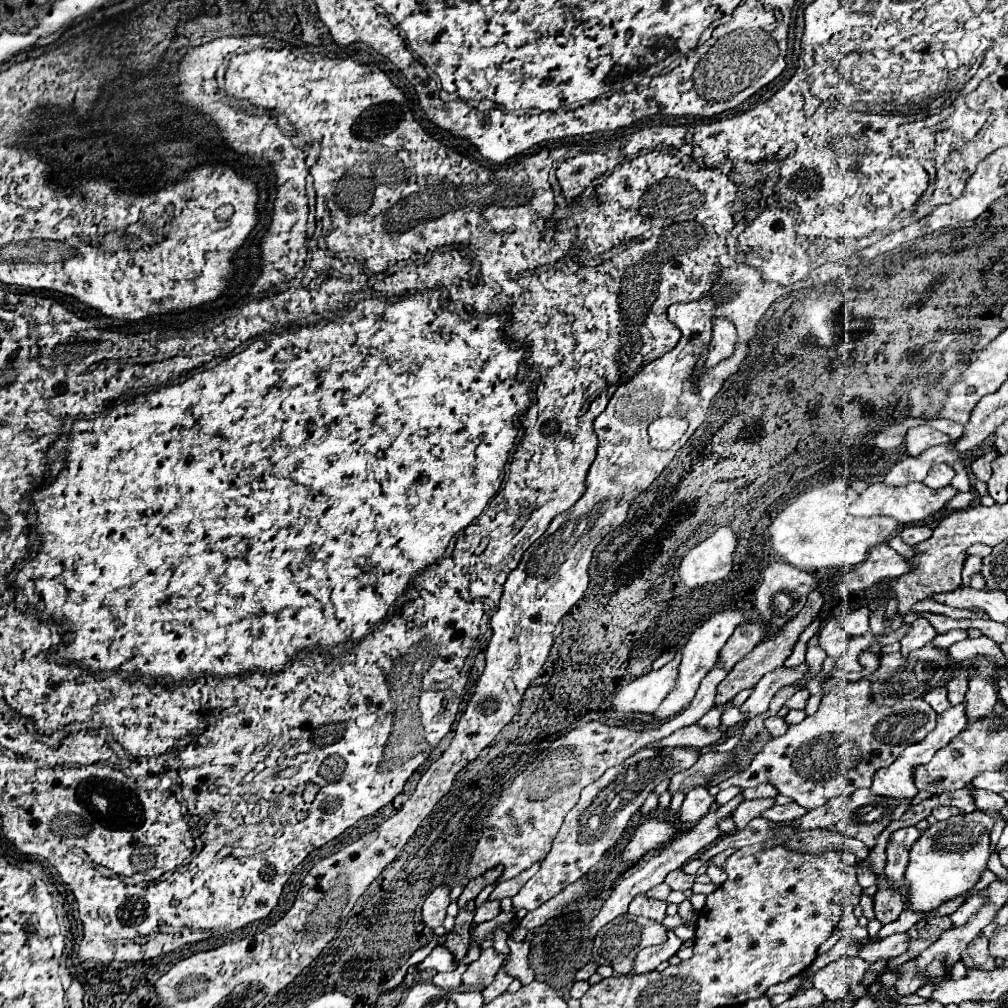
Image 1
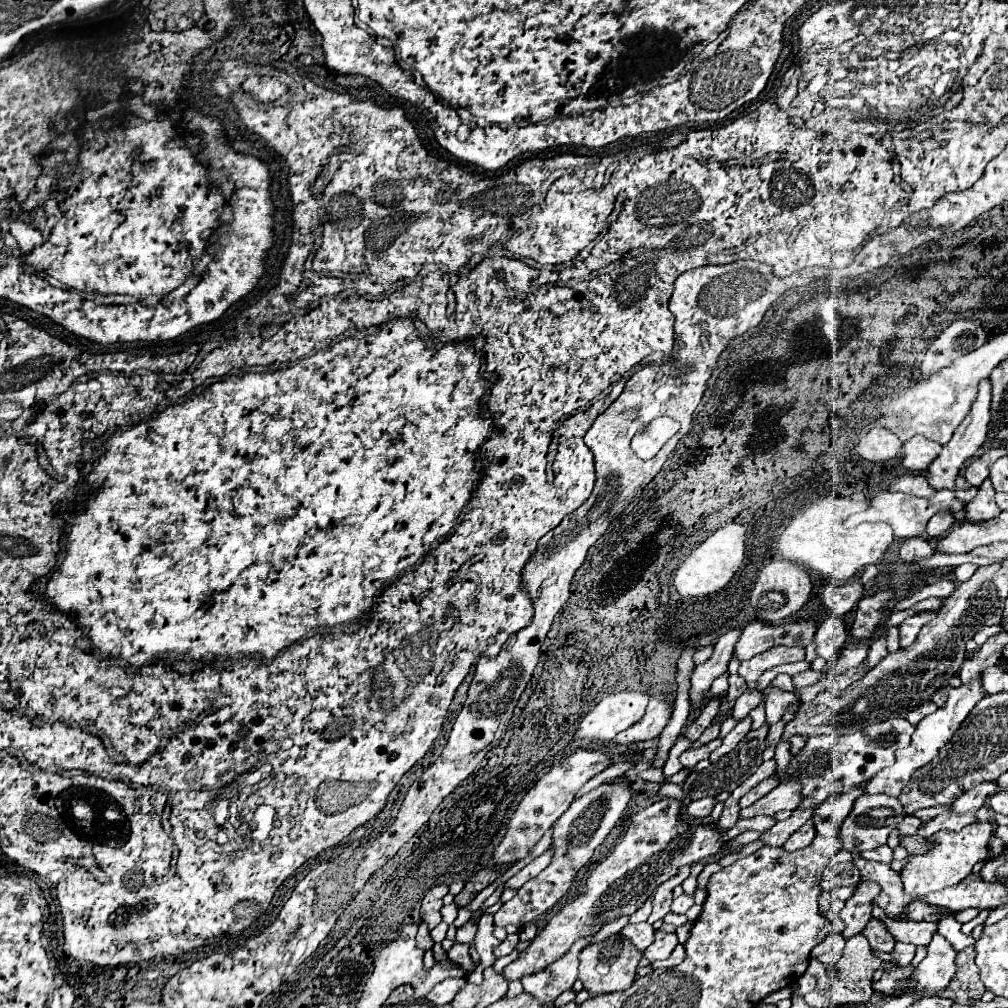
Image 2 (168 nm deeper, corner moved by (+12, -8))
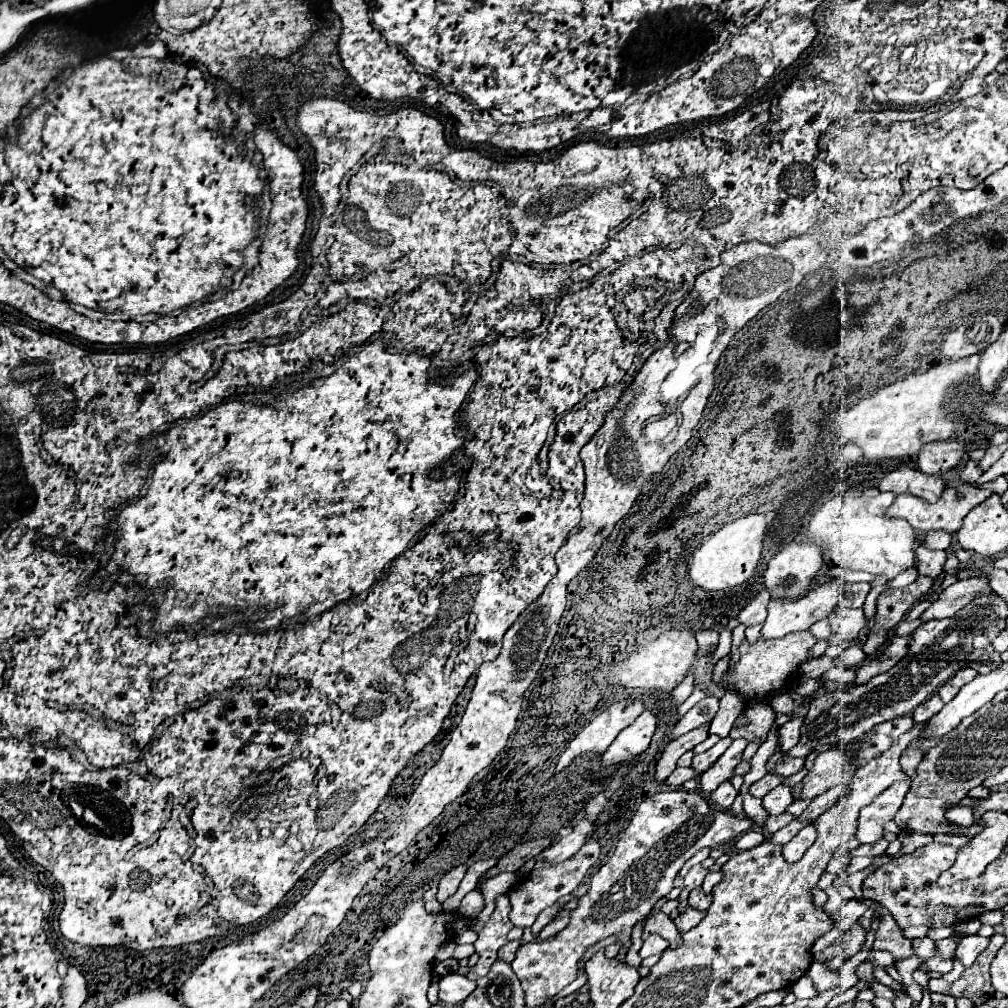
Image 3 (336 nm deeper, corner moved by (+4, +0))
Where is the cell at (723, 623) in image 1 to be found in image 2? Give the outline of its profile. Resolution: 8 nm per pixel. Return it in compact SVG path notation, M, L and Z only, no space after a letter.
M652 698L648 702L646 716L640 722L636 722L634 726L630 726L628 730L620 732L614 742L628 744L628 742L642 742L642 740L656 738L656 736L660 736L660 732L668 724L670 716L672 716L670 702L666 698Z

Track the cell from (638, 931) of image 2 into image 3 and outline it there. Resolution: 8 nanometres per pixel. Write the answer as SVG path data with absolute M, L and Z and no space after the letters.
M650 934L650 936L644 940L642 948L640 948L640 956L642 956L642 958L648 958L648 956L652 956L652 954L658 954L658 956L660 956L666 948L668 948L668 942L666 942L664 938L660 938L658 934Z

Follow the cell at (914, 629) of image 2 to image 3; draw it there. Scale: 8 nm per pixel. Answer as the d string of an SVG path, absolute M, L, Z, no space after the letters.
M986 574L972 576L966 580L958 580L956 584L948 586L936 602L920 616L924 622L936 620L936 618L952 618L958 610L968 606L972 600L976 600L982 594L992 594L994 590L990 588L990 580Z

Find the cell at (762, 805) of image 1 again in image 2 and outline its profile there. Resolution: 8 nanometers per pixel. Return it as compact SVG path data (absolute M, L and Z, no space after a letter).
M786 782L778 784L764 798L754 802L752 806L740 810L740 818L752 818L752 814L768 814L774 816L778 810L794 810L800 804L800 784Z

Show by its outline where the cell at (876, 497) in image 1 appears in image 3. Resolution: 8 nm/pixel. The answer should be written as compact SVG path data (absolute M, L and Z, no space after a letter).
M962 484L960 488L946 488L942 492L942 496L938 498L938 502L934 504L924 504L924 500L916 498L916 496L908 496L908 494L900 494L896 496L894 504L888 508L890 516L896 518L904 518L910 522L910 526L918 532L918 534L926 534L930 530L944 530L948 534L956 534L962 528L962 520L964 516L978 504L982 504L986 498L992 496L992 490L986 488L978 488L972 484Z

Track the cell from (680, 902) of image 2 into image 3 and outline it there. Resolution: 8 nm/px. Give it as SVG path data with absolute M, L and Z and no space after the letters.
M702 864L692 866L692 868L690 868L690 872L688 872L688 874L686 874L686 878L684 878L684 886L686 886L688 890L700 888L700 886L702 886L702 882L704 882L704 878L706 878L706 874L708 874L708 868L704 868Z

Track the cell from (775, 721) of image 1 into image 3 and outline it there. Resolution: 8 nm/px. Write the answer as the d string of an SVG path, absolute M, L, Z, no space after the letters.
M792 718L790 722L786 722L778 732L780 732L780 748L784 752L788 752L790 748L794 748L800 740L800 728L802 728L804 720L802 718Z

